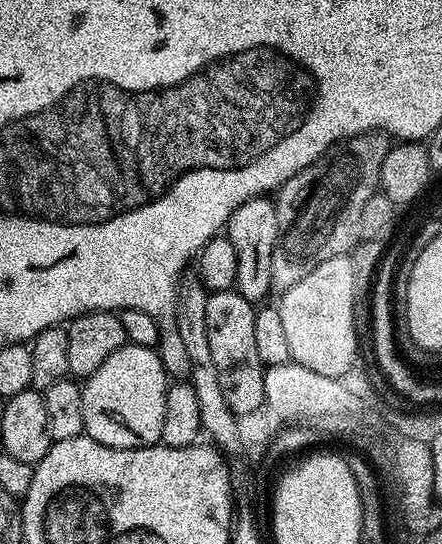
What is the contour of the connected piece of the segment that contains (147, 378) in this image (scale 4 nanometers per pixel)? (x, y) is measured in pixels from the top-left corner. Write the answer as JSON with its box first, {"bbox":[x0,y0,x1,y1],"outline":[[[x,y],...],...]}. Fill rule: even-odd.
{"bbox":[82,343,167,449],"outline":[[[129,343],[121,345],[108,355],[108,359],[104,359],[102,368],[85,378],[82,385],[85,436],[117,449],[138,449],[141,445],[159,444],[164,431],[167,388],[166,363],[157,348]]]}

